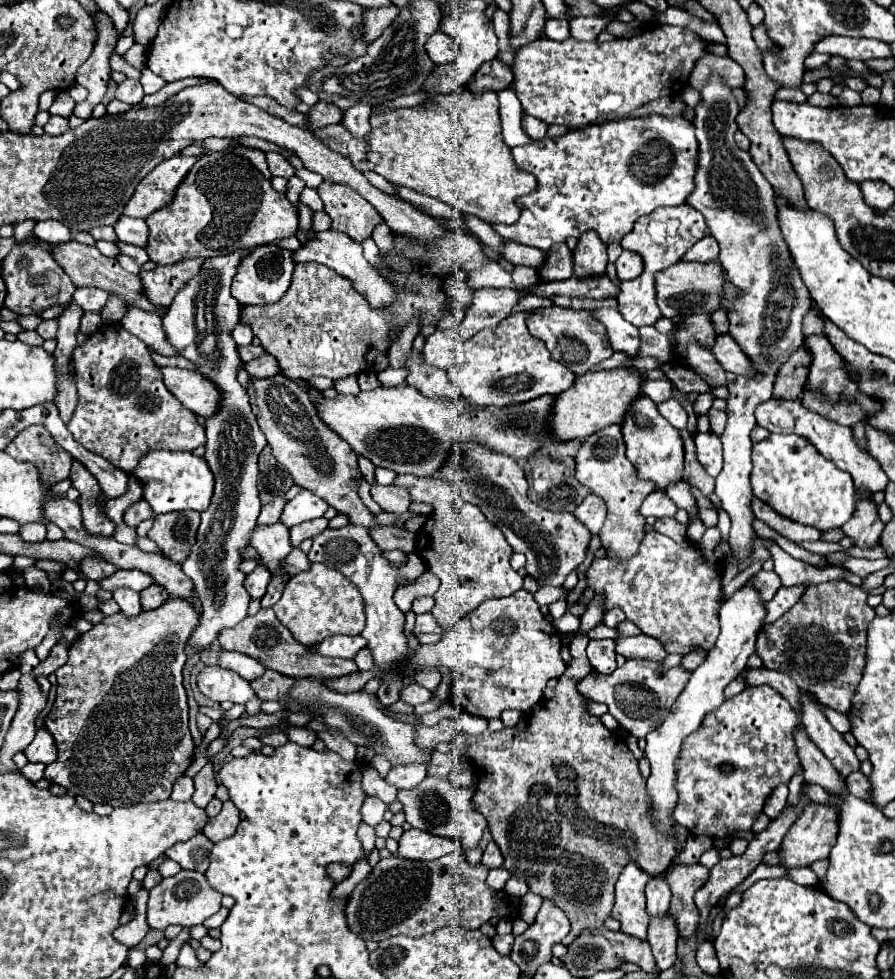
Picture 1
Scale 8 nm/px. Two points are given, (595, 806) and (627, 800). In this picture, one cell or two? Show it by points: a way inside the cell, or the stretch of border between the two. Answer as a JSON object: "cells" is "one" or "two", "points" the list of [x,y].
{"cells":"one","points":[[611,804]]}

